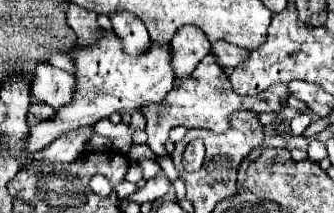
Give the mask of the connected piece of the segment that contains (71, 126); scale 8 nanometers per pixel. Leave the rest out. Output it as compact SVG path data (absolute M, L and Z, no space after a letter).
M101 29L97 39L91 45L75 45L69 51L69 57L75 63L75 93L73 101L55 111L55 117L41 121L29 129L29 135L23 139L23 149L19 159L25 161L35 153L43 151L55 137L63 133L81 129L83 125L93 125L99 119L109 117L111 113L119 113L125 109L139 109L145 103L159 103L173 87L175 73L171 69L171 45L155 45L147 53L139 53L141 57L127 57L123 53L123 43L115 31Z

